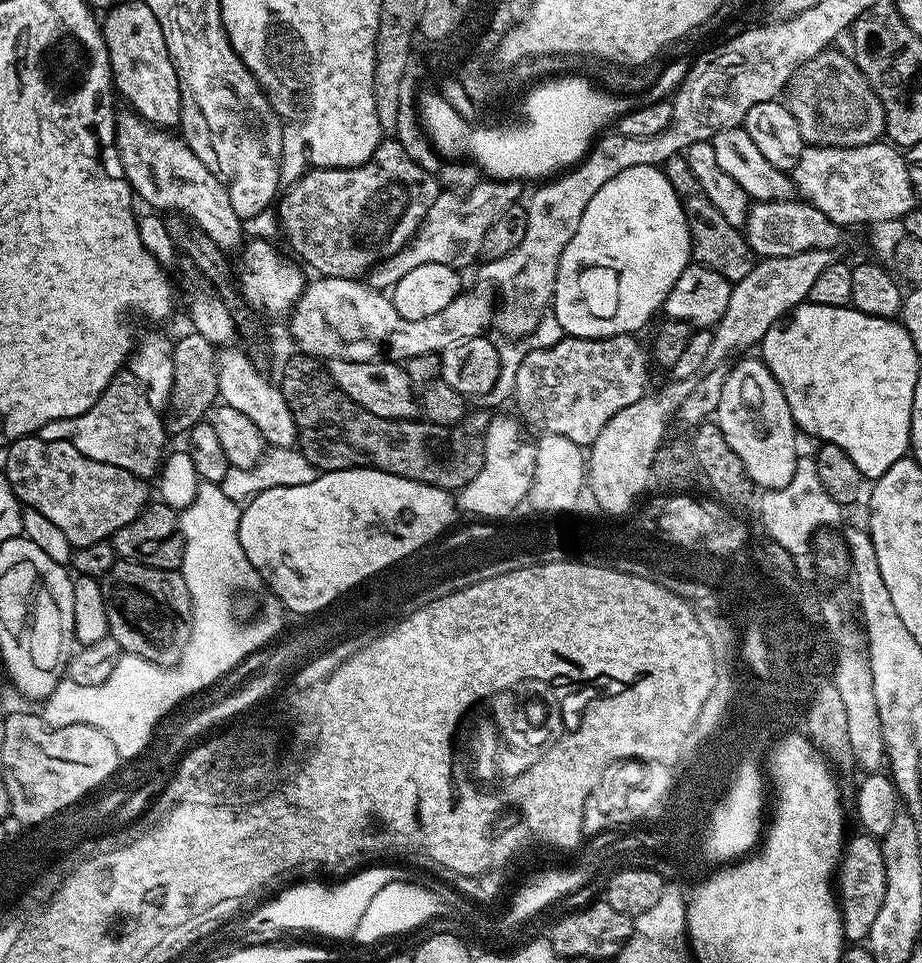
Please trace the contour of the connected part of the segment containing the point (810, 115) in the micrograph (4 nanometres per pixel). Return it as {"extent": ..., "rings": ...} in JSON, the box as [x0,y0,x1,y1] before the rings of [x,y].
{"extent":[786,50,885,148],"rings":[[[825,50],[807,60],[786,87],[786,103],[794,114],[794,122],[798,122],[804,143],[818,148],[877,143],[885,135],[882,102],[878,102],[878,94],[874,94],[851,55],[847,51],[832,51]]]}

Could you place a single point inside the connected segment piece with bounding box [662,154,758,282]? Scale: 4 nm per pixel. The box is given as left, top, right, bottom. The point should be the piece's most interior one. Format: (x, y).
(716, 244)

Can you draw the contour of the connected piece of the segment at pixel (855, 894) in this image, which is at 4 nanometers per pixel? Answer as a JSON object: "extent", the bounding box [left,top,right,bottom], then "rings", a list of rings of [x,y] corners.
{"extent":[838,834,886,941],"rings":[[[859,834],[847,841],[844,855],[838,869],[838,899],[840,912],[844,915],[844,935],[849,941],[867,941],[870,926],[882,910],[882,898],[886,898],[886,870],[884,869],[884,850],[877,837]]]}

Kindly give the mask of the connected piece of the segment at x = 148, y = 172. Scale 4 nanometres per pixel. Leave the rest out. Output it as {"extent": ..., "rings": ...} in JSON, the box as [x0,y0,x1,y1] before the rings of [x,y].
{"extent":[116,110,246,249],"rings":[[[124,110],[116,118],[116,145],[128,185],[152,207],[149,209],[180,212],[222,249],[239,249],[245,243],[246,228],[234,214],[226,186],[206,170],[202,158],[190,151],[179,135],[146,122],[137,112]]]}

